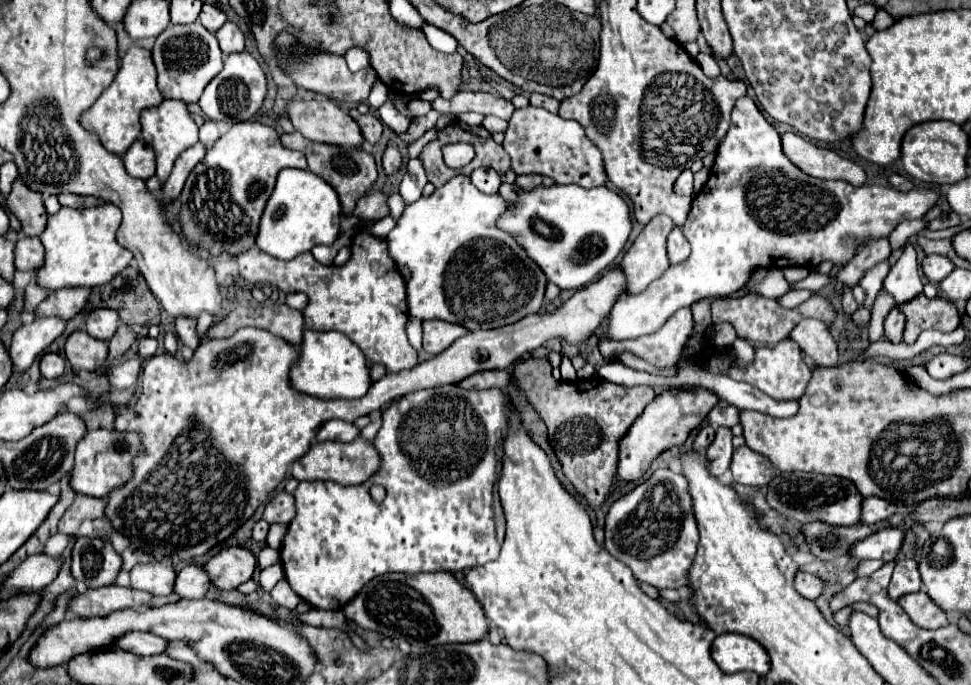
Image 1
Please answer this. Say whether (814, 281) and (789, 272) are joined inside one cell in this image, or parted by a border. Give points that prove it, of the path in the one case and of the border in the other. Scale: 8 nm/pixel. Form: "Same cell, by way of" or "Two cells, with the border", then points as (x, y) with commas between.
Two cells, with the border (791, 284), (804, 280), (810, 274), (810, 272)

